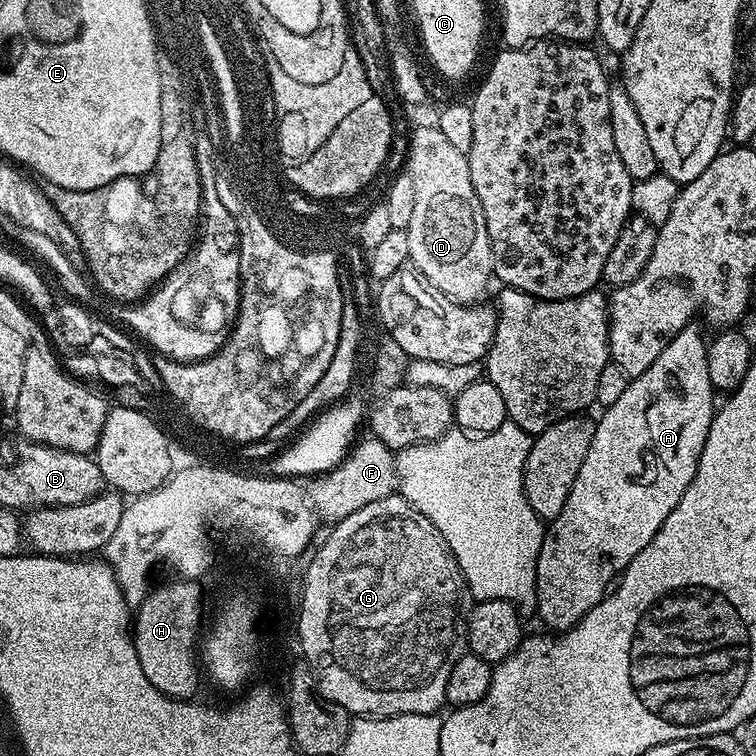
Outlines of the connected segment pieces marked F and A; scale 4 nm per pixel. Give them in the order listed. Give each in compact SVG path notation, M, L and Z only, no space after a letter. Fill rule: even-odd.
M374 435L357 439L349 448L348 455L340 464L328 472L314 475L307 481L307 499L316 516L321 521L345 520L354 510L362 510L370 502L378 502L382 498L393 495L398 488L398 465L393 449L386 447Z
M696 322L678 330L678 334L674 334L674 338L668 343L666 350L662 350L662 354L658 354L658 358L654 358L650 370L646 370L641 376L631 377L625 392L618 398L618 402L614 402L614 406L605 408L599 413L601 416L600 420L595 421L596 429L592 435L590 450L586 450L586 458L582 458L582 466L578 466L578 474L570 486L570 494L566 498L562 510L547 525L542 550L538 550L535 611L540 612L541 622L548 627L545 629L556 634L566 632L574 627L591 608L598 606L598 602L608 595L614 581L623 573L625 566L647 546L650 538L654 538L654 534L658 534L662 522L666 522L666 518L670 518L670 510L674 510L674 506L678 506L678 502L682 502L682 494L686 494L686 486L690 486L690 482L698 470L698 462L702 458L702 446L706 446L706 438L710 434L714 415L711 406L711 396L714 389L708 365L708 340L706 335L704 336L703 330L705 331Z

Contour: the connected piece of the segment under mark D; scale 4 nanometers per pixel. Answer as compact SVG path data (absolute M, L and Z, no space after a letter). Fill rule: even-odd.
M428 122L411 129L406 166L414 187L413 215L405 229L411 265L456 303L481 301L494 276L493 252L482 204L470 179L467 155L455 149L439 127Z

